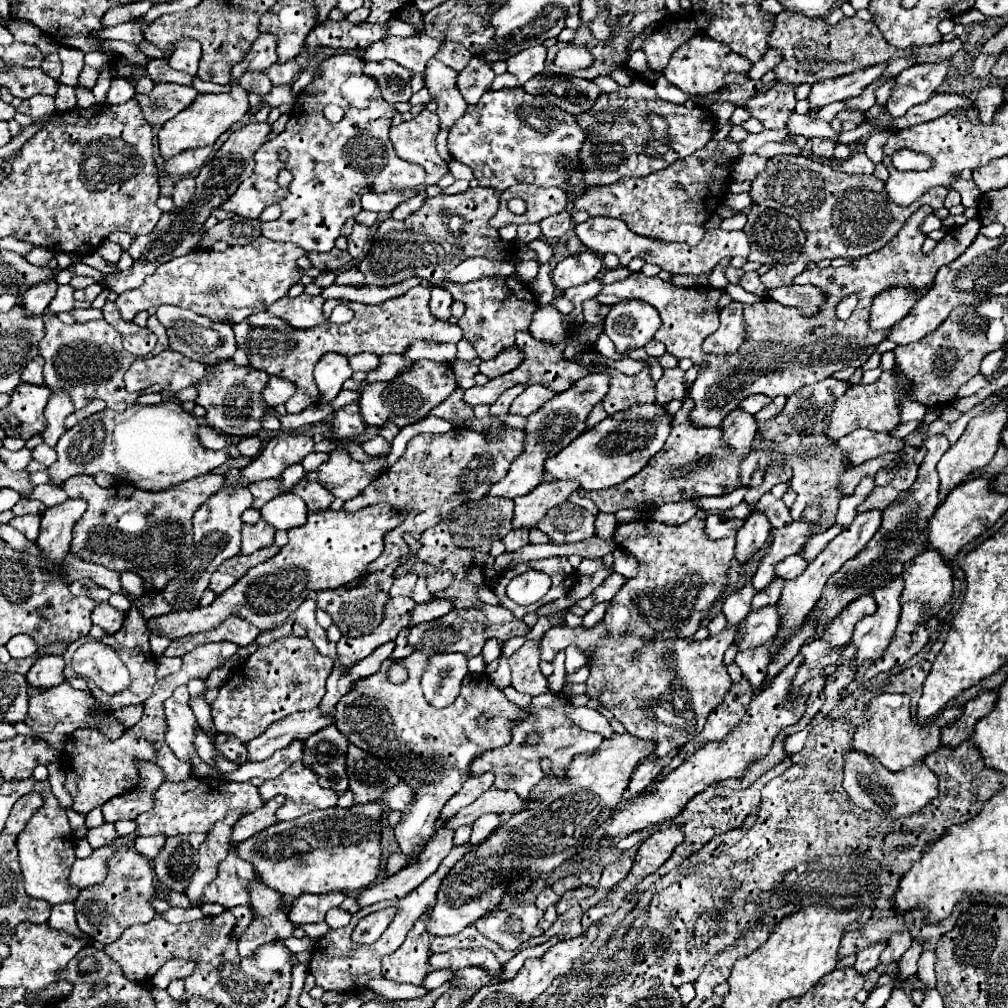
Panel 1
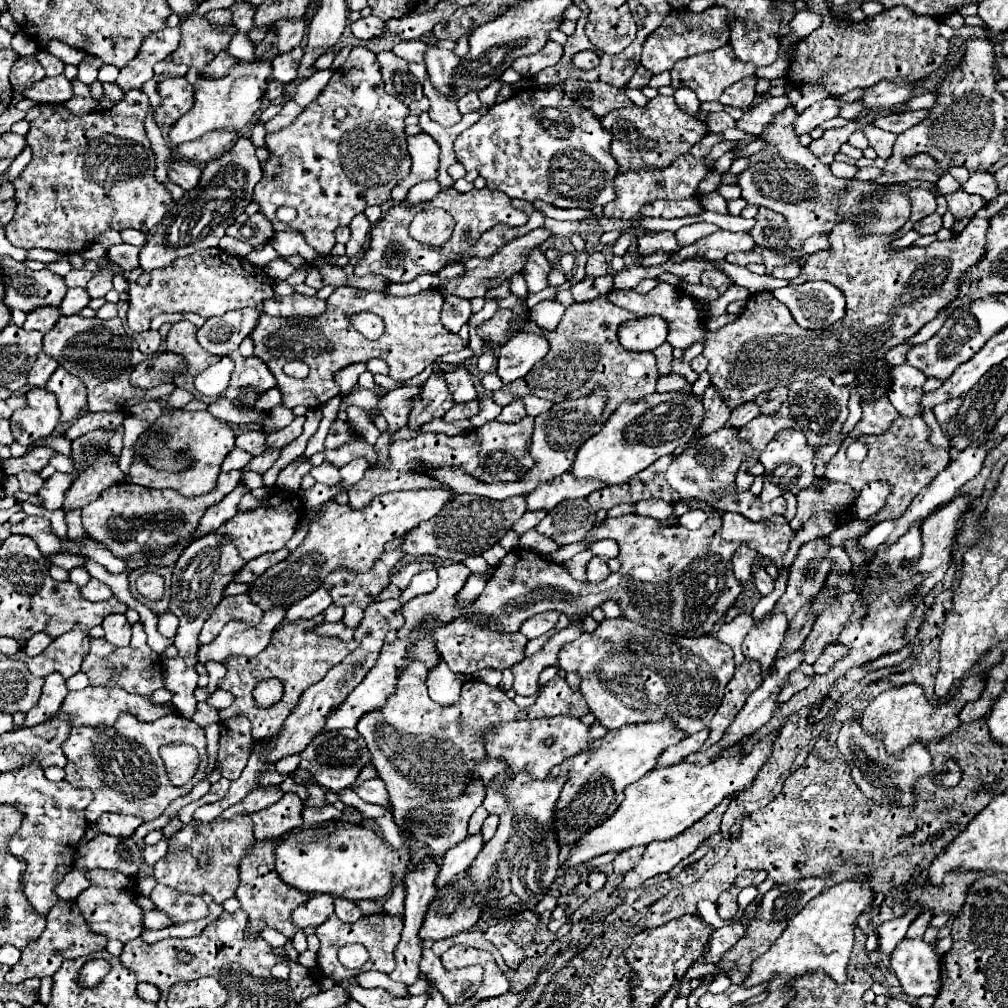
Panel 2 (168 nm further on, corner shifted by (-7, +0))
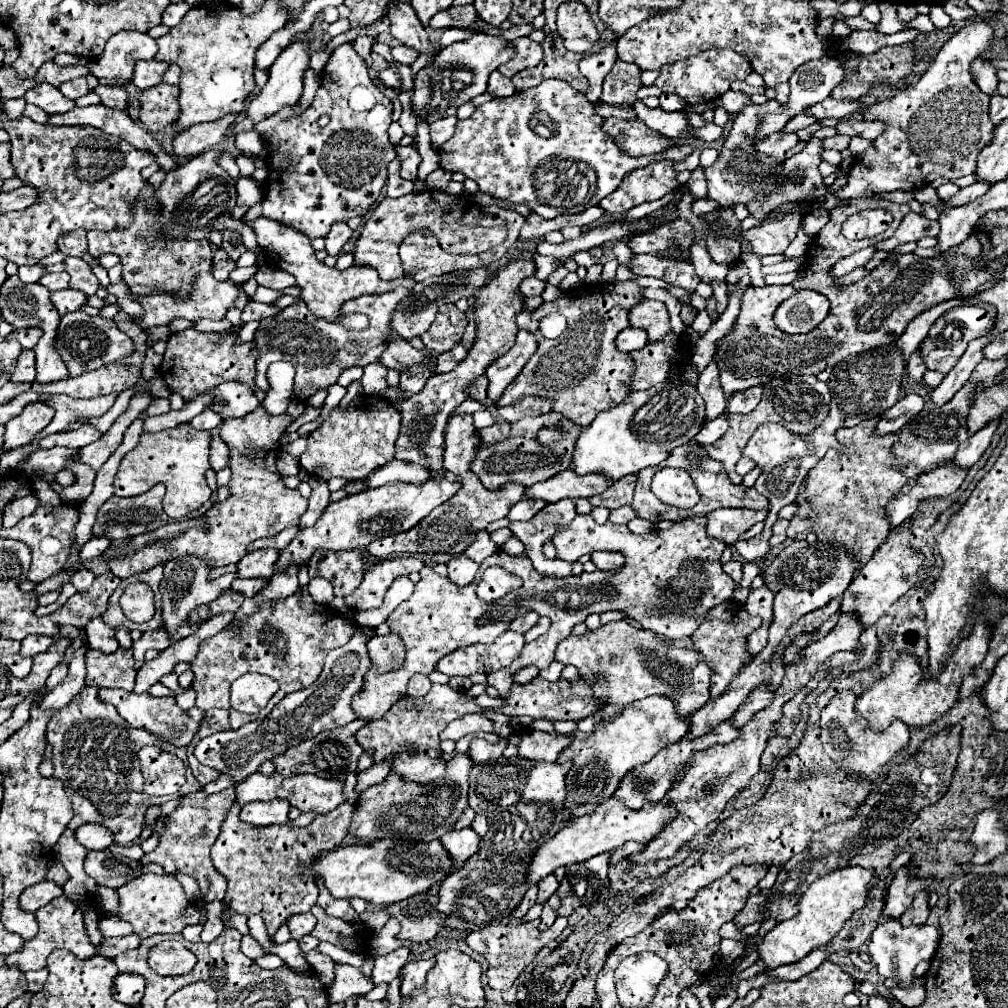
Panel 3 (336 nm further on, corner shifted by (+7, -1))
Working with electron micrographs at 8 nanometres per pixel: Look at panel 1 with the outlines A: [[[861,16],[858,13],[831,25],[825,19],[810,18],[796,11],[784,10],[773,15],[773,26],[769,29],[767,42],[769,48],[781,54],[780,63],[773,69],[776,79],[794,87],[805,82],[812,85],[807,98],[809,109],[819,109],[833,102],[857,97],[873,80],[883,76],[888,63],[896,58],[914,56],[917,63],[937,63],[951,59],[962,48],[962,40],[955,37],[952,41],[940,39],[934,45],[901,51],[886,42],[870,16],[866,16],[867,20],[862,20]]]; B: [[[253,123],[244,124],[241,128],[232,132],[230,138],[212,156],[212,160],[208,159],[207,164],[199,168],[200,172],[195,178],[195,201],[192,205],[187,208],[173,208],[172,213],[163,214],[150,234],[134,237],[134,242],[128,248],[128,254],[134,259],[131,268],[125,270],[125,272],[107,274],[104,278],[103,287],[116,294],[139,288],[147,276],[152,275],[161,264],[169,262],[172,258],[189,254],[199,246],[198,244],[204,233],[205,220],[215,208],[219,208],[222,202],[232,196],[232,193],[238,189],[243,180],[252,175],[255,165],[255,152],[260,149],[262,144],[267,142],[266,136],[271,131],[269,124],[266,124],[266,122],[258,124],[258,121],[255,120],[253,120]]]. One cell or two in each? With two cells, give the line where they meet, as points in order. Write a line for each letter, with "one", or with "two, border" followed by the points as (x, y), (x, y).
A: two, border (887, 63), (885, 61), (873, 63), (835, 77), (818, 79), (810, 84)
B: one

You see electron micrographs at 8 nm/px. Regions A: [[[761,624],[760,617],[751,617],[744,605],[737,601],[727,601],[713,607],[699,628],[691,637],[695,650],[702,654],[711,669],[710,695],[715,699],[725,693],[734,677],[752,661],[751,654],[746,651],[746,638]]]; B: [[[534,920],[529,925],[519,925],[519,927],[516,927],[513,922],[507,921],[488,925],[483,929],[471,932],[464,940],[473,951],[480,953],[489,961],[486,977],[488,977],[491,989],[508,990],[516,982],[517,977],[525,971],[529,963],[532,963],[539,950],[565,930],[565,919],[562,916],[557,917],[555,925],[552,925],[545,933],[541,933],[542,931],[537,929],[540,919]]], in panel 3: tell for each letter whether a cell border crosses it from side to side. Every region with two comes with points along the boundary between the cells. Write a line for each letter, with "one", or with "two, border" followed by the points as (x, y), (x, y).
A: one
B: one

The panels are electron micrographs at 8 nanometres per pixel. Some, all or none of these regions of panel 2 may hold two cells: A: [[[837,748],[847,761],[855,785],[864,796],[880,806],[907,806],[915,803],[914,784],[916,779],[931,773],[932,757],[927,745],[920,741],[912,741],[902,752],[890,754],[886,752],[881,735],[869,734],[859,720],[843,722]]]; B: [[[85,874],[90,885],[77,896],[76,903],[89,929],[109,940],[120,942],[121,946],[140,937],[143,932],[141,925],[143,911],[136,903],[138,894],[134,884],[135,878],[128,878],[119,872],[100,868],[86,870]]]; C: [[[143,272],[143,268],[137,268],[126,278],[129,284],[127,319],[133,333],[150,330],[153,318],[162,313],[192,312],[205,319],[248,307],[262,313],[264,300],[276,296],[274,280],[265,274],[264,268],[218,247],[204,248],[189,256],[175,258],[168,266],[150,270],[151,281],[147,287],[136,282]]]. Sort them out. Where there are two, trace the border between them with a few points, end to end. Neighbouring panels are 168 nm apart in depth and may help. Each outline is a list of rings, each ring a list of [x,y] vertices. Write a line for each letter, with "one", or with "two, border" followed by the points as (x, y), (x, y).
A: one
B: one
C: one

